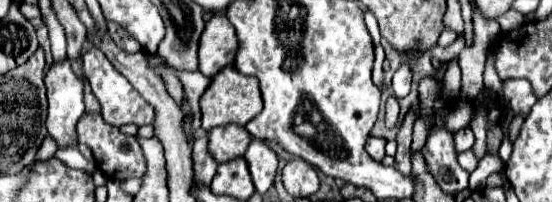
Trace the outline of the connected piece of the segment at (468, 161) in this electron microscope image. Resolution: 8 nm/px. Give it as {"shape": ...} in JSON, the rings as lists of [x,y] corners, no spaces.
{"shape":[[[472,150],[460,154],[460,156],[458,156],[458,162],[460,162],[460,166],[462,166],[466,172],[474,172],[476,166],[478,166],[478,160],[476,160],[476,156],[474,156]]]}

